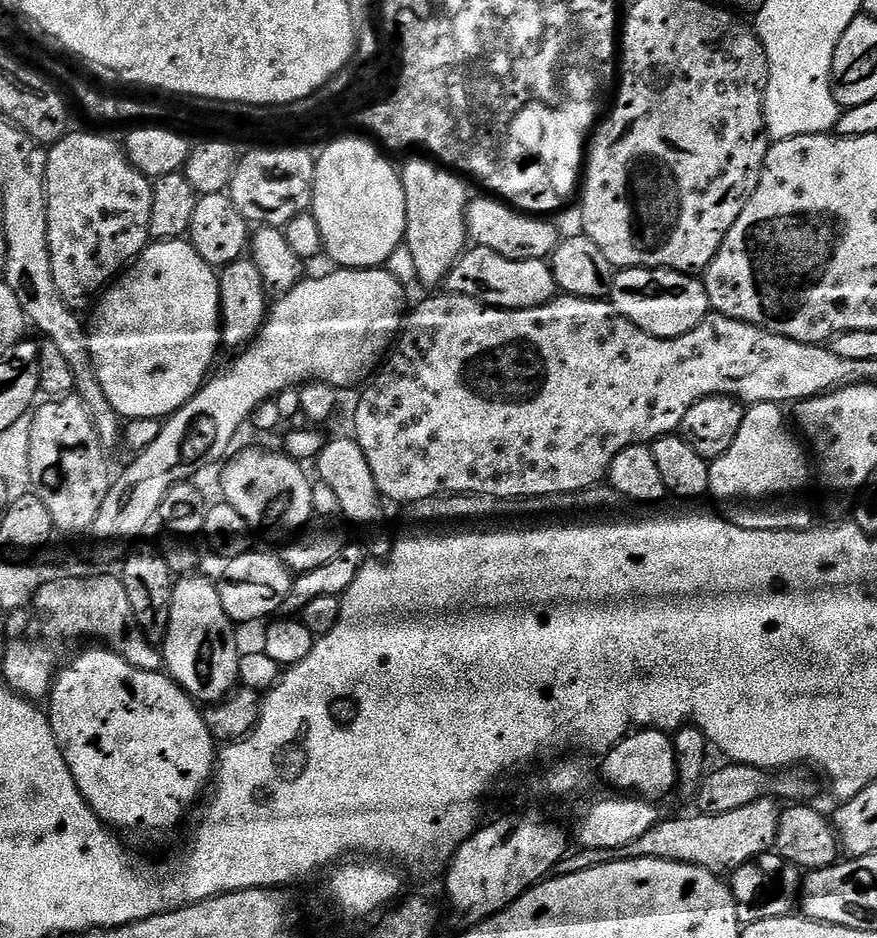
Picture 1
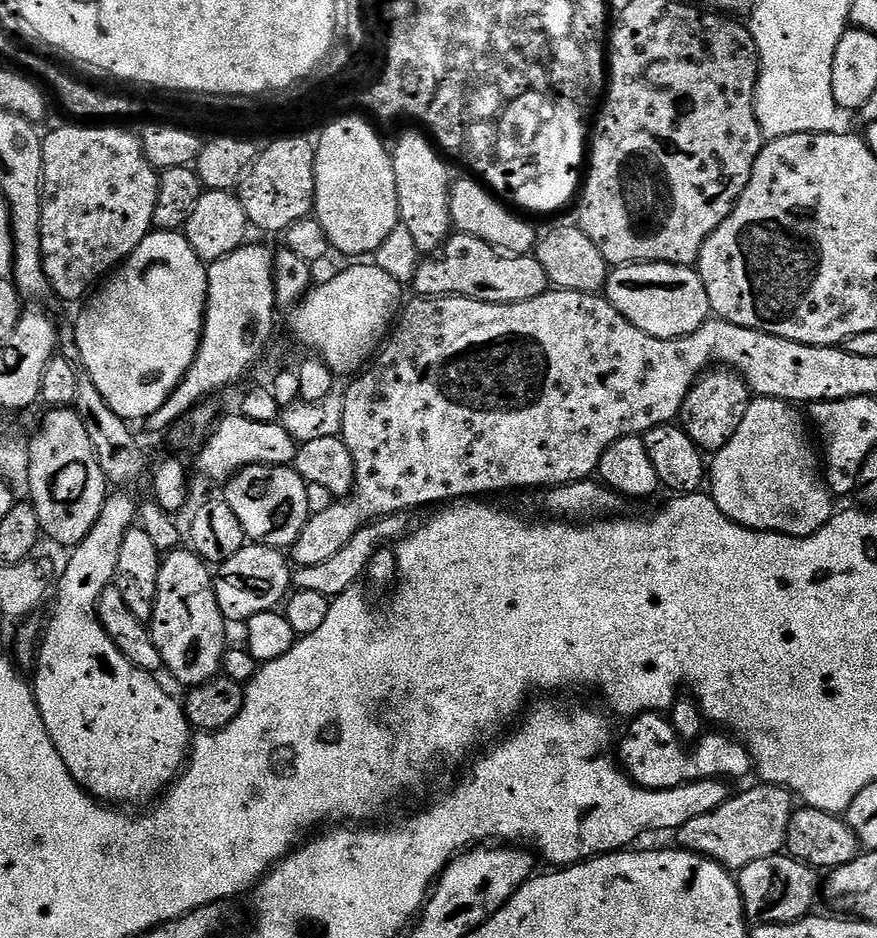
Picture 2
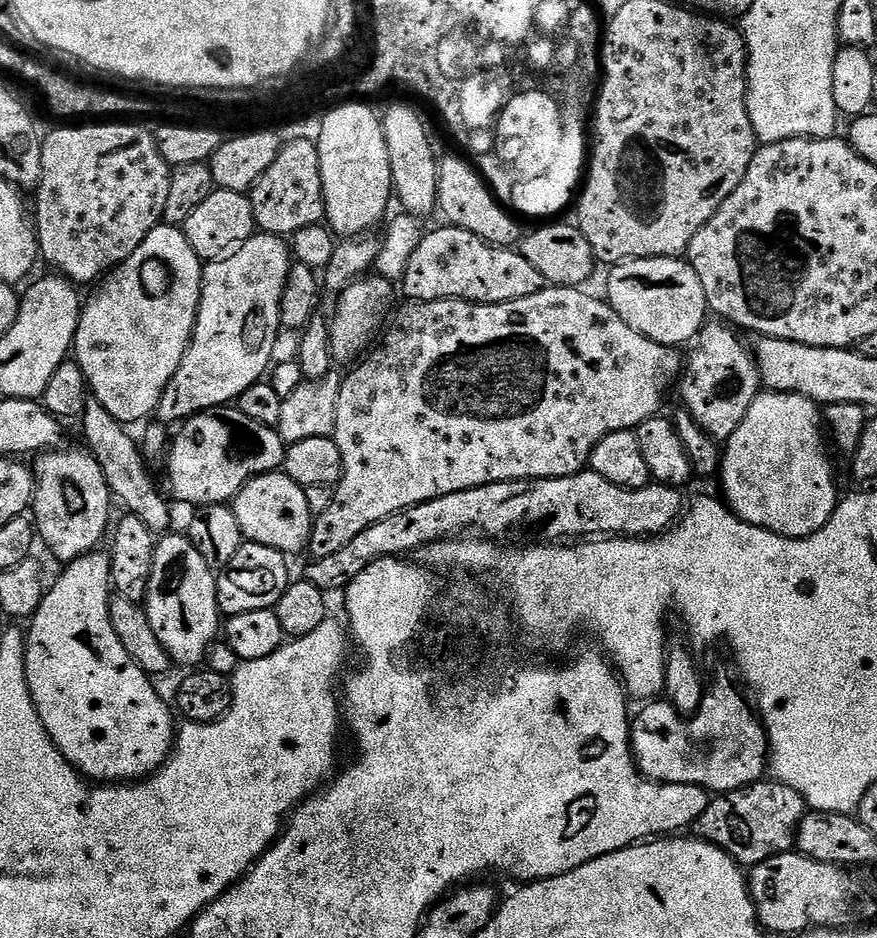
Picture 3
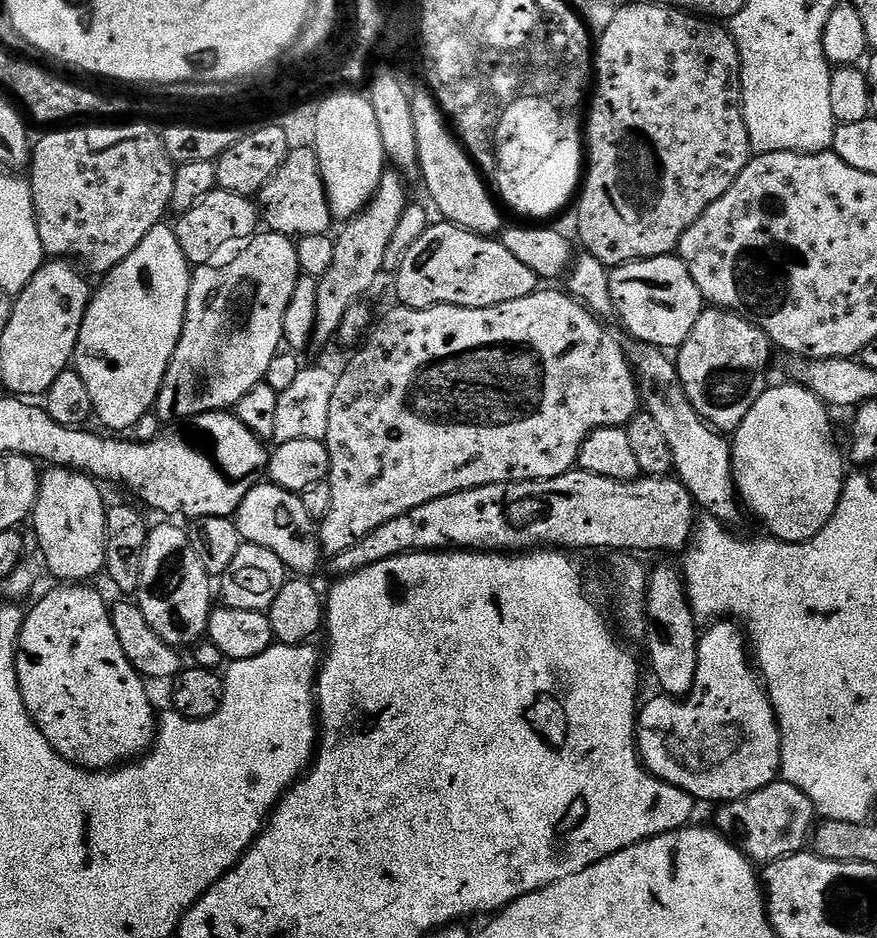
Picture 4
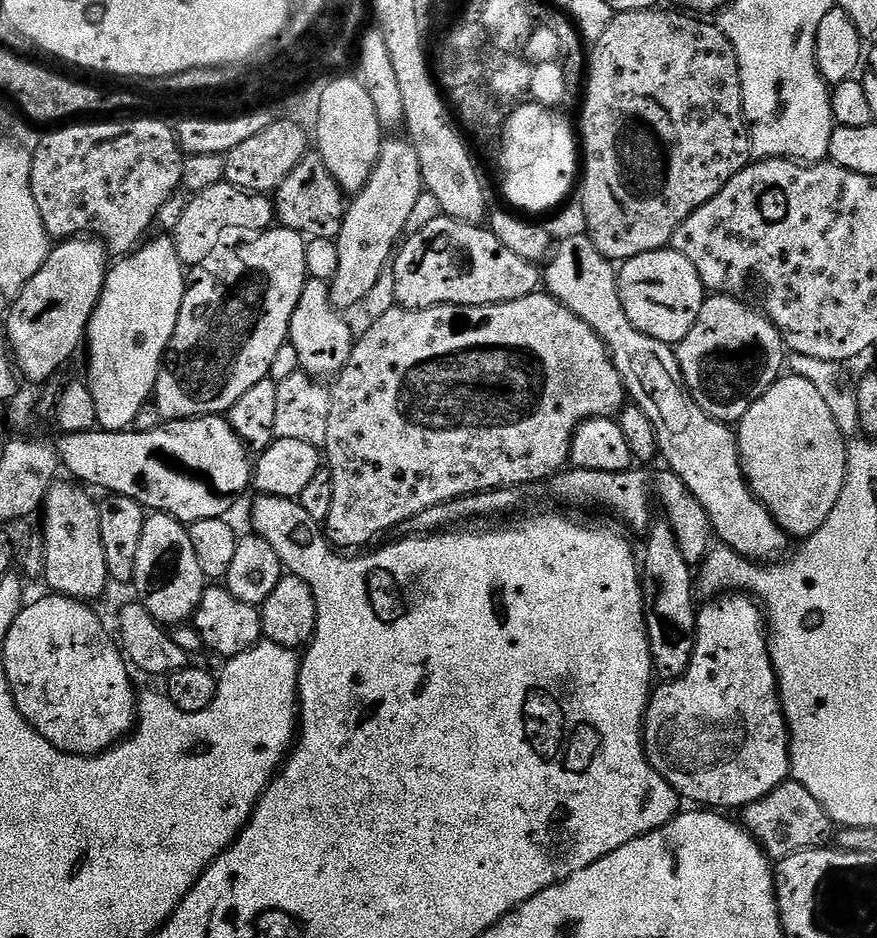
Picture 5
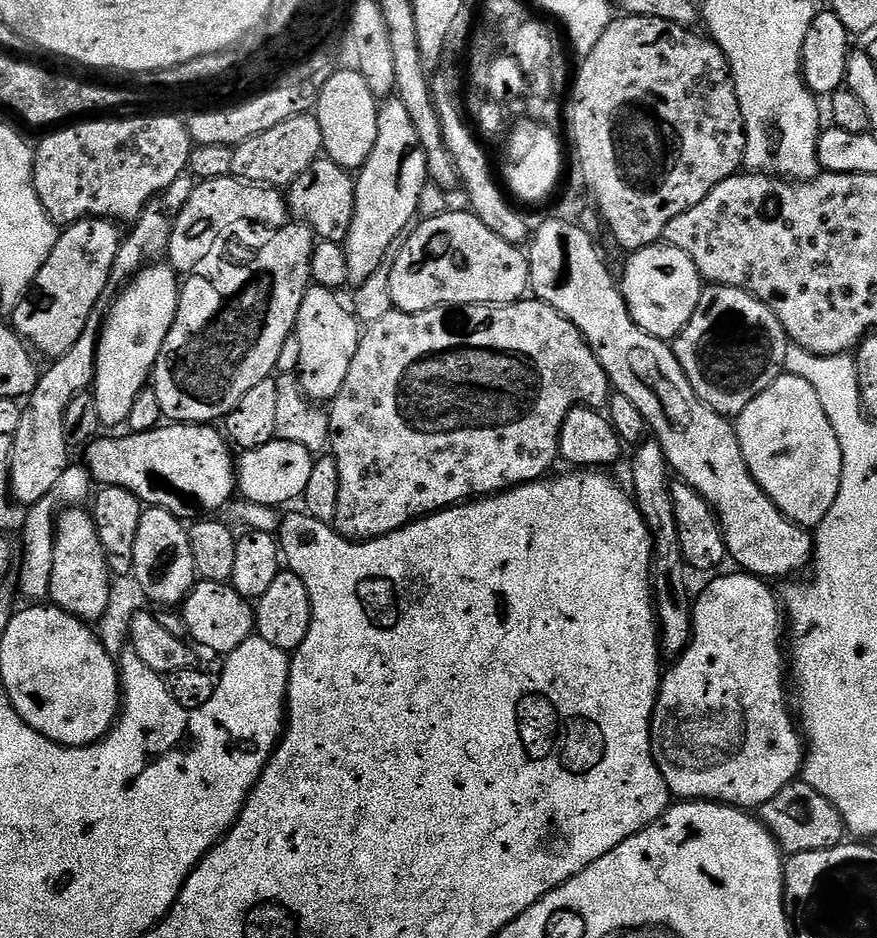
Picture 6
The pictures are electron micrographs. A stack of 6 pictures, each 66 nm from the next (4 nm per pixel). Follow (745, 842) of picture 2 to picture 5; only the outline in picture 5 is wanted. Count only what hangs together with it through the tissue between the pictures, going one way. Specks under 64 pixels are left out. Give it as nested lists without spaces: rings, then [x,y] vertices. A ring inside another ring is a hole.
[[[791,778],[770,790],[770,794],[758,798],[758,802],[747,804],[742,809],[742,816],[742,827],[758,841],[772,862],[790,858],[790,854],[821,847],[827,841],[824,839],[827,838],[828,831],[830,836],[834,828],[822,802],[818,802],[818,798],[814,798],[806,786]]]

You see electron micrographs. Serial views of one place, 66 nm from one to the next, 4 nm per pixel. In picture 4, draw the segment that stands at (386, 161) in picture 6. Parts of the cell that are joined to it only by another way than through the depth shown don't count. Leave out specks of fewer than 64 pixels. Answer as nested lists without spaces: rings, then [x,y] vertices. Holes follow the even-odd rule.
[[[395,170],[385,171],[374,198],[357,216],[343,225],[340,236],[335,237],[334,262],[318,280],[318,314],[312,331],[312,344],[326,344],[337,339],[342,322],[353,305],[376,284],[384,259],[392,248],[392,239],[404,220],[408,208],[408,188],[405,177]]]

